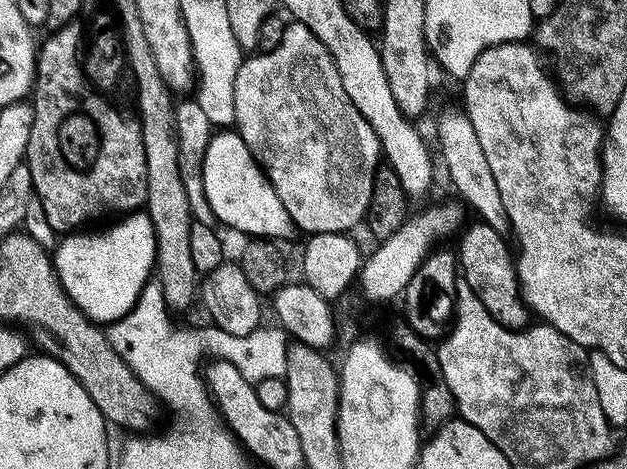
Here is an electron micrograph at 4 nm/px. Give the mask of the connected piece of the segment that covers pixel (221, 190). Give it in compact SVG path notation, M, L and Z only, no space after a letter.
M219 130L212 135L205 150L203 162L203 184L207 203L212 208L216 221L235 232L244 232L247 238L279 238L293 232L293 225L285 206L281 206L281 198L277 198L277 190L267 180L267 175L259 167L259 162L254 154L245 146L239 137L238 131Z

